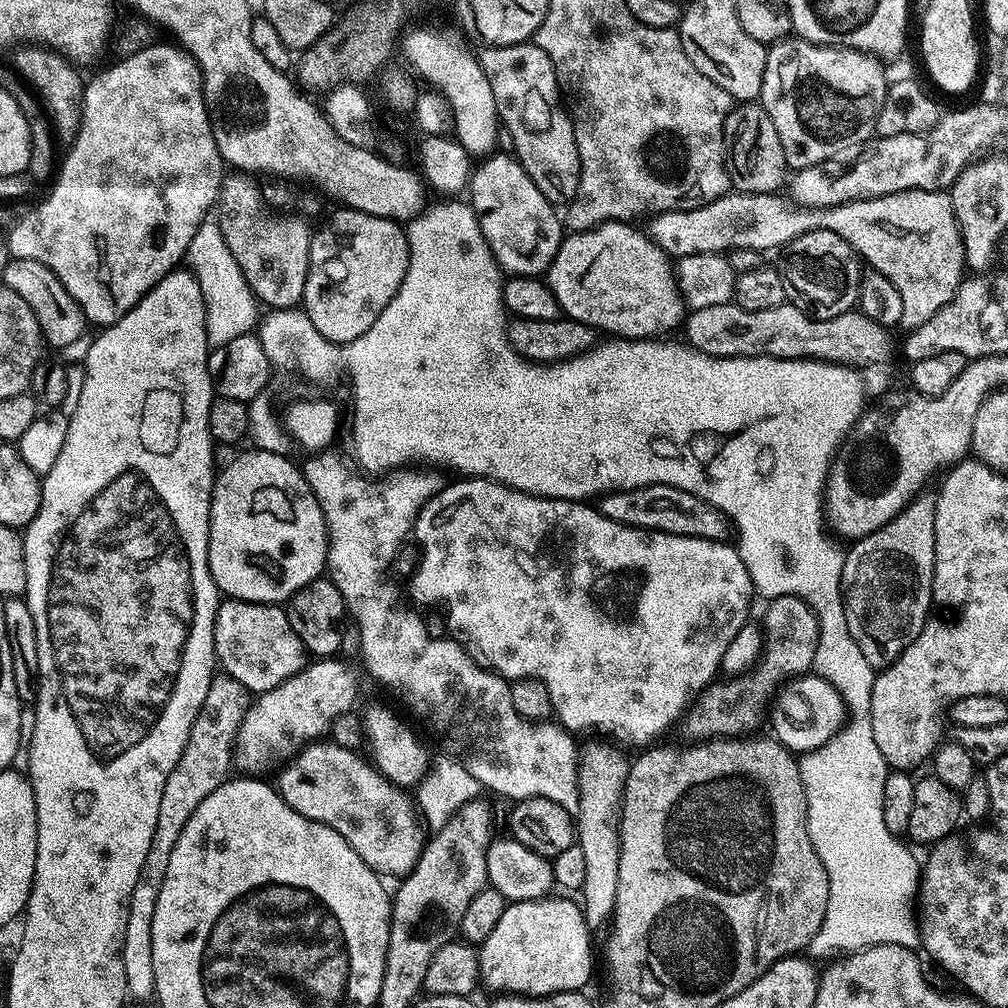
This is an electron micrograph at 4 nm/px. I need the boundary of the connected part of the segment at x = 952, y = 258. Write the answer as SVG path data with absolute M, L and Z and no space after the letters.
M732 190L706 206L681 212L661 212L660 215L651 217L650 235L669 257L679 258L707 252L728 254L731 253L731 248L753 248L756 252L764 252L767 248L780 250L791 240L807 232L823 228L837 232L871 271L894 282L894 290L898 290L898 295L902 298L900 324L908 330L922 326L922 322L934 318L939 308L946 306L946 302L954 298L961 280L965 279L964 243L954 214L952 197L947 191L906 190L882 198L855 200L849 204L840 204L837 208L826 209L793 206L789 199L783 200L782 197L780 194L750 194Z

